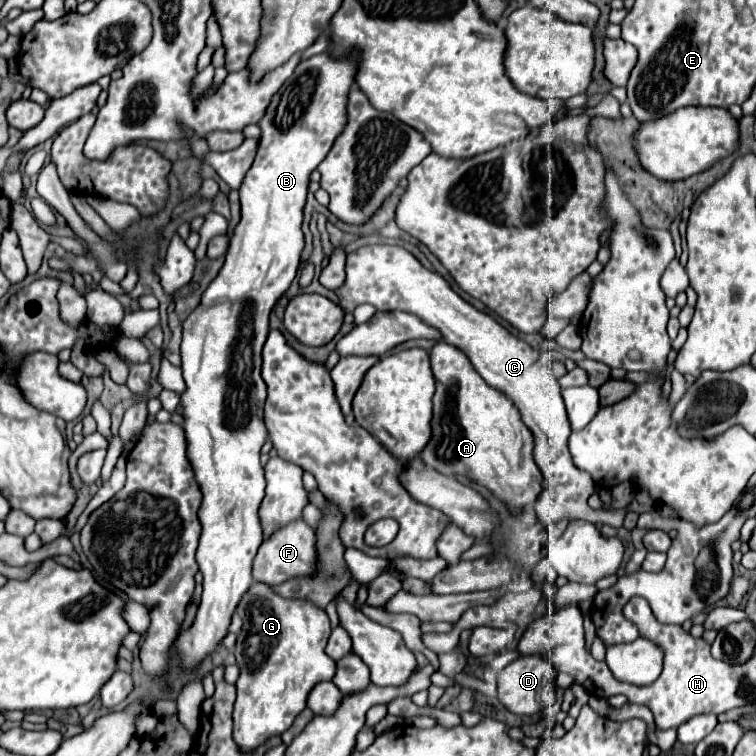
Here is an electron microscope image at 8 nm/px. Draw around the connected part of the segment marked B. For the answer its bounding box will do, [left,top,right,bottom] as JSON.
[175,54,353,668]

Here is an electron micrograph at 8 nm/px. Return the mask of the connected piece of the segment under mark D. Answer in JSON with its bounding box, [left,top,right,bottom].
[497,654,557,716]

